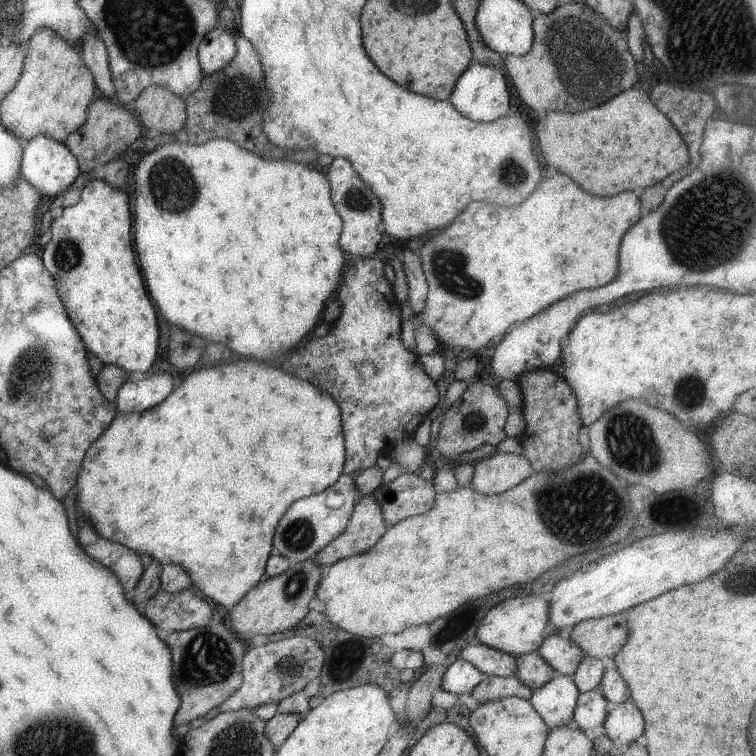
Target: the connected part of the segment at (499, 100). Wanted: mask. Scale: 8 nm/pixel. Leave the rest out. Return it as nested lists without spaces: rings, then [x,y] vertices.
[[[481,63],[470,64],[455,81],[448,101],[455,110],[471,120],[492,121],[503,116],[509,108],[509,90],[503,74],[491,65]]]

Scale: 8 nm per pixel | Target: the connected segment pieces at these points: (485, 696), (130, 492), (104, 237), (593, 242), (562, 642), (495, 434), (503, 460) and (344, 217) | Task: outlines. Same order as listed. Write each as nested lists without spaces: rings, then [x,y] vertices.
[[[484,675],[472,688],[470,694],[471,698],[480,705],[487,701],[498,701],[505,697],[519,697],[528,700],[532,695],[532,690],[527,688],[516,676]]]
[[[237,360],[189,372],[187,376],[183,376],[181,384],[173,388],[169,396],[151,408],[141,412],[115,414],[107,428],[87,447],[76,474],[72,493],[77,508],[75,512],[85,514],[101,538],[122,544],[139,556],[150,556],[162,565],[179,565],[190,576],[191,586],[197,588],[205,598],[224,606],[225,609],[230,609],[250,588],[262,580],[272,547],[275,524],[283,516],[287,506],[297,498],[317,494],[333,484],[342,473],[344,460],[344,438],[341,434],[339,408],[327,392],[289,374],[285,376],[277,370],[255,366],[255,360]]]
[[[103,179],[87,181],[80,190],[79,200],[72,206],[65,207],[61,212],[61,216],[50,224],[51,238],[44,246],[41,259],[43,266],[49,271],[49,274],[54,278],[55,284],[57,284],[57,292],[59,292],[59,298],[61,298],[63,306],[65,306],[65,312],[71,318],[73,326],[77,326],[77,330],[81,334],[81,340],[85,342],[86,350],[99,358],[103,365],[118,366],[126,373],[145,372],[153,364],[155,354],[157,354],[158,339],[157,316],[155,316],[155,310],[153,310],[153,306],[151,306],[151,302],[147,298],[143,278],[141,278],[141,272],[139,272],[140,266],[137,266],[138,261],[135,254],[133,254],[133,248],[131,248],[131,232],[129,232],[129,228],[131,228],[132,221],[129,220],[127,201],[127,193],[121,189],[110,187],[110,184]]]
[[[563,174],[541,180],[537,184],[537,188],[533,190],[533,194],[515,208],[501,208],[501,206],[495,206],[495,204],[471,202],[471,204],[467,204],[467,208],[457,218],[454,218],[445,228],[442,228],[439,234],[435,234],[433,238],[426,240],[421,247],[421,252],[419,252],[421,254],[421,268],[428,291],[424,309],[415,316],[416,320],[422,322],[434,332],[441,349],[460,350],[465,348],[469,352],[475,352],[481,346],[485,346],[491,338],[497,336],[500,339],[507,329],[531,318],[536,312],[548,307],[556,300],[580,290],[597,289],[613,280],[613,277],[617,274],[618,250],[622,236],[630,226],[633,226],[642,217],[641,209],[637,190],[635,190],[635,194],[633,192],[621,192],[621,194],[615,194],[615,196],[609,196],[609,198],[597,198],[597,196],[591,196],[591,194],[585,194],[583,190],[579,190]]]
[[[556,632],[546,636],[536,651],[557,674],[568,677],[572,676],[585,656],[573,641],[560,638]]]
[[[475,377],[467,382],[461,396],[450,404],[443,417],[438,419],[431,443],[441,456],[452,464],[455,463],[455,457],[458,454],[469,452],[481,444],[491,444],[495,448],[506,437],[503,425],[509,413],[509,406],[501,398],[498,389],[495,390],[489,384],[483,383],[483,380]]]
[[[495,449],[488,458],[474,464],[468,487],[484,495],[499,494],[519,484],[532,471],[532,466],[525,457],[515,453],[500,453]]]
[[[335,158],[327,166],[326,179],[330,188],[330,201],[333,203],[337,214],[341,217],[339,246],[343,252],[349,252],[353,256],[373,257],[377,248],[377,242],[381,240],[378,225],[380,224],[380,202],[375,193],[359,180],[359,176],[353,172],[351,164],[345,158]]]

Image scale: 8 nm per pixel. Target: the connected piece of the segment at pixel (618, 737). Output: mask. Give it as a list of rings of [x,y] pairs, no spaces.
[[[625,699],[621,704],[609,707],[607,716],[602,722],[606,735],[617,748],[628,746],[643,732],[643,718],[634,702]]]

